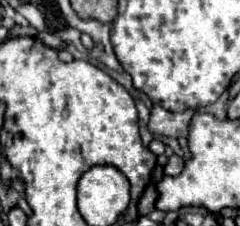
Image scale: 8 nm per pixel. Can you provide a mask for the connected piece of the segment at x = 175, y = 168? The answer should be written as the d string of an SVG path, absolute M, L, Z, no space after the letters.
M174 154L174 156L168 158L168 164L166 164L166 168L164 168L164 174L166 174L166 176L178 176L178 174L182 172L182 168L184 168L182 158Z

